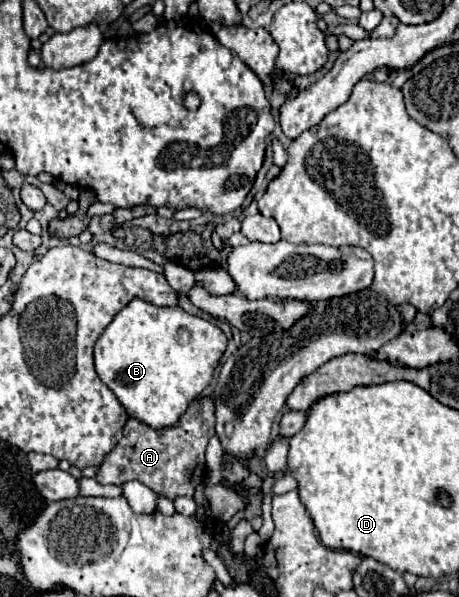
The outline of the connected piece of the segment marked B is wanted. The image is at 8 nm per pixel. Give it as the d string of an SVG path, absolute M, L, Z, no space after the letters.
M133 298L95 342L95 370L129 416L151 428L177 426L187 406L205 390L227 348L227 336L181 306L155 306Z

